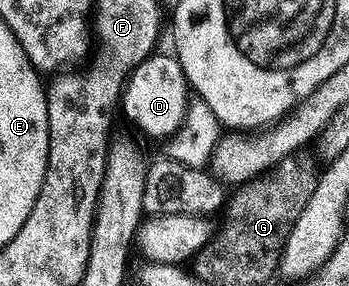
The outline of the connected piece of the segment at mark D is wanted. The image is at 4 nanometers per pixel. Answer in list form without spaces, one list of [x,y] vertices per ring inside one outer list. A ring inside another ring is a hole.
[[[154,54],[145,59],[138,68],[129,73],[123,89],[125,104],[133,121],[137,122],[149,136],[168,138],[181,127],[185,120],[185,109],[191,100],[191,89],[185,79],[185,72],[176,55]]]

